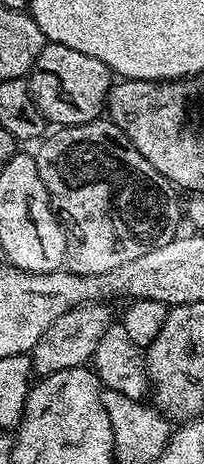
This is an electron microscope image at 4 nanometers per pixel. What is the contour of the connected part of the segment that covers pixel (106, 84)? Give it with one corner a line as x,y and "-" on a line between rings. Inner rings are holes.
48,43
40,51
34,68
28,74
30,94
54,127
83,125
103,116
106,96
110,94
112,74
107,65
84,51
72,51
72,47

